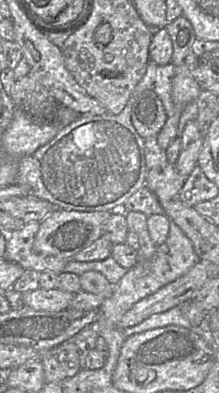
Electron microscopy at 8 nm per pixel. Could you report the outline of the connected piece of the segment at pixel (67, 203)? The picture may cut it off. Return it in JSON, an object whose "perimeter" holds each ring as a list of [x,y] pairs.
{"perimeter":[[[149,60],[143,78],[136,85],[126,106],[119,114],[77,116],[48,143],[19,160],[16,184],[28,187],[30,195],[50,202],[57,209],[83,212],[118,211],[132,194],[145,186],[149,171],[144,156],[145,139],[138,134],[131,121],[132,106],[141,92],[151,90],[161,100],[167,115],[173,115],[175,104],[172,99],[172,80],[175,68],[172,63],[161,66]]]}

